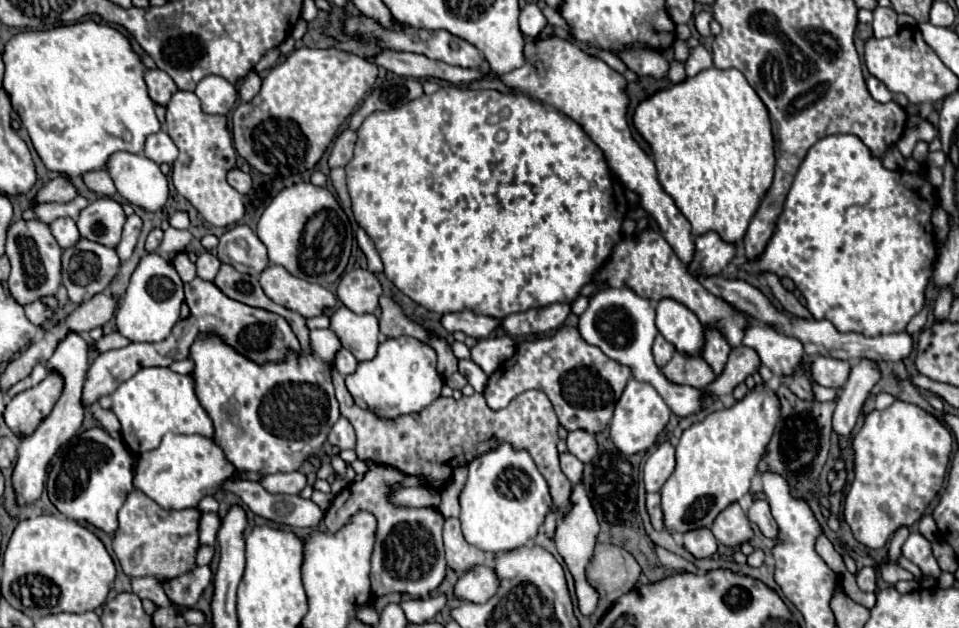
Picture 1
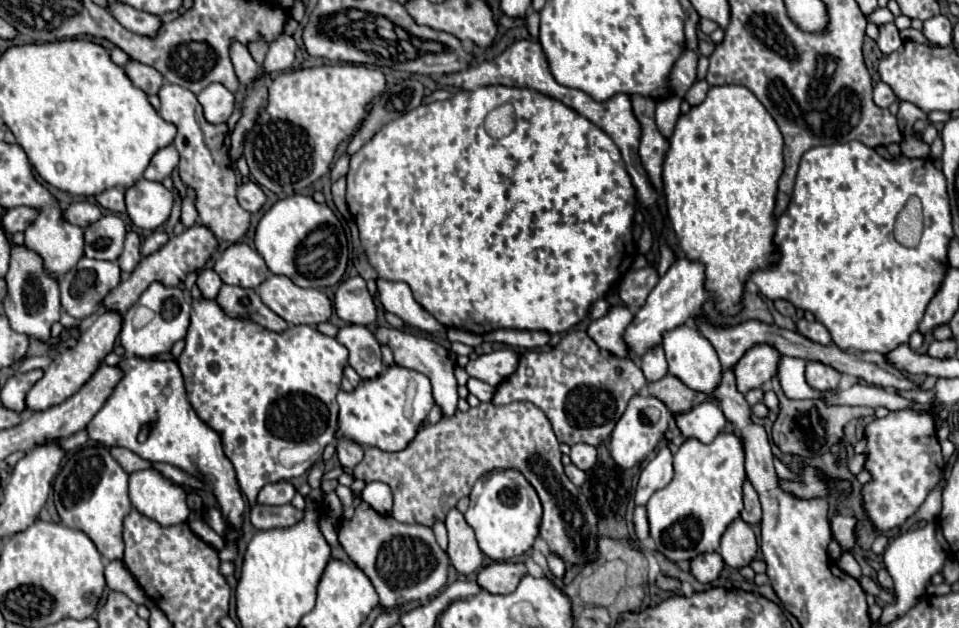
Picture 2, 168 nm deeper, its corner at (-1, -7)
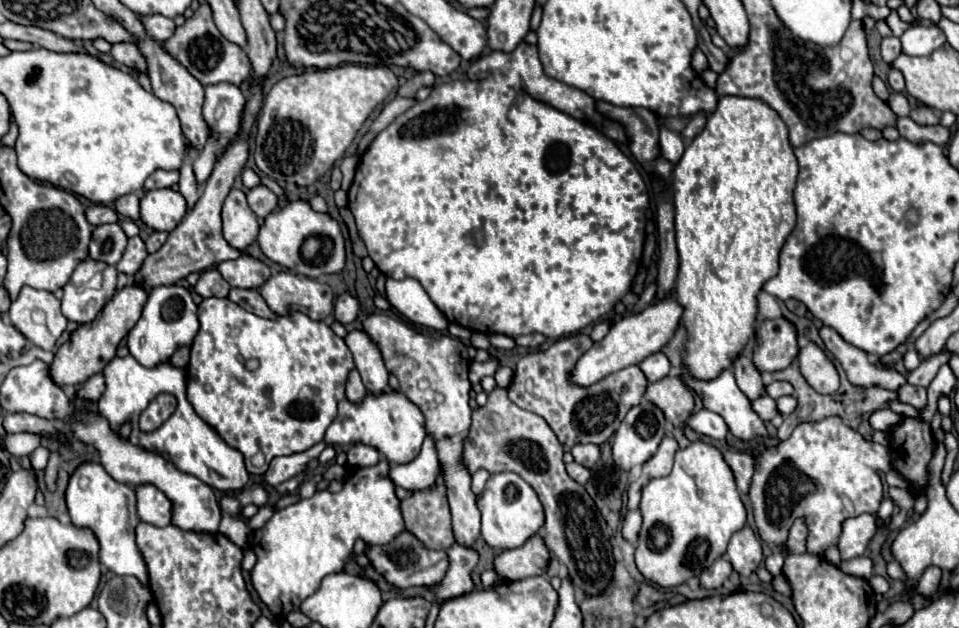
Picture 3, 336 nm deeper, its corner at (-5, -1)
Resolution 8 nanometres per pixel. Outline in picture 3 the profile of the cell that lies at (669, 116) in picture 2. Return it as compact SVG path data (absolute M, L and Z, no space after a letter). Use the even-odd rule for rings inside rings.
M661 128L659 130L659 144L661 144L663 158L675 166L681 160L683 152L685 152L685 146L683 146L681 136L677 132L671 132L667 128Z

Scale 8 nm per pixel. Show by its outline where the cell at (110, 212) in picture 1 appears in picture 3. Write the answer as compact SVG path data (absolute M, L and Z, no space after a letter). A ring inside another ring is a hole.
M103 224L93 230L89 256L105 264L117 264L125 252L127 236L119 224Z

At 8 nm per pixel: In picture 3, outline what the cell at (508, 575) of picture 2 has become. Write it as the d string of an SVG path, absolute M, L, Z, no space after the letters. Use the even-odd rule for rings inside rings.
M531 536L523 546L505 550L495 558L495 570L505 580L523 580L545 574L549 564L549 550L543 536Z

